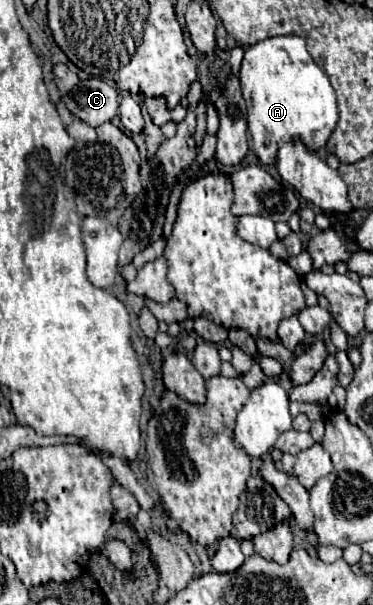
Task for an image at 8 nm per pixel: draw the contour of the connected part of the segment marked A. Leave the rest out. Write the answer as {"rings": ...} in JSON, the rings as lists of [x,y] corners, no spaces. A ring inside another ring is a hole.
{"rings":[[[281,35],[281,37],[263,39],[245,51],[239,79],[241,79],[243,99],[247,103],[247,117],[249,117],[247,123],[249,123],[249,131],[253,137],[253,149],[263,165],[273,165],[275,157],[277,157],[277,149],[285,141],[291,141],[293,137],[299,137],[311,151],[325,147],[327,139],[331,137],[331,133],[337,125],[335,91],[333,91],[325,71],[307,53],[305,43],[307,43],[305,37],[301,37],[301,35]]]}

